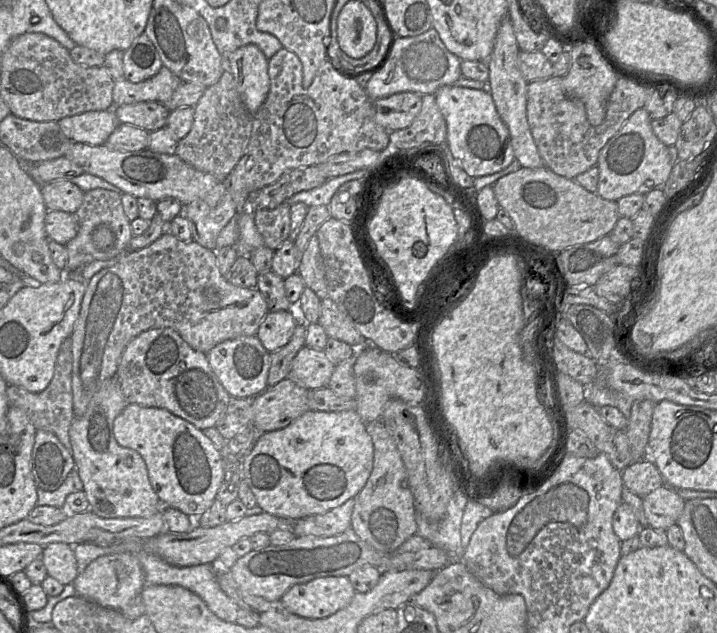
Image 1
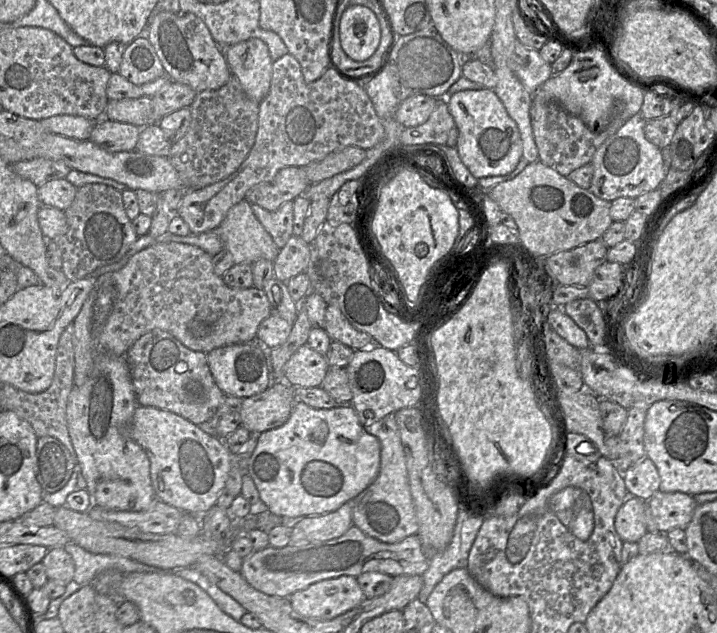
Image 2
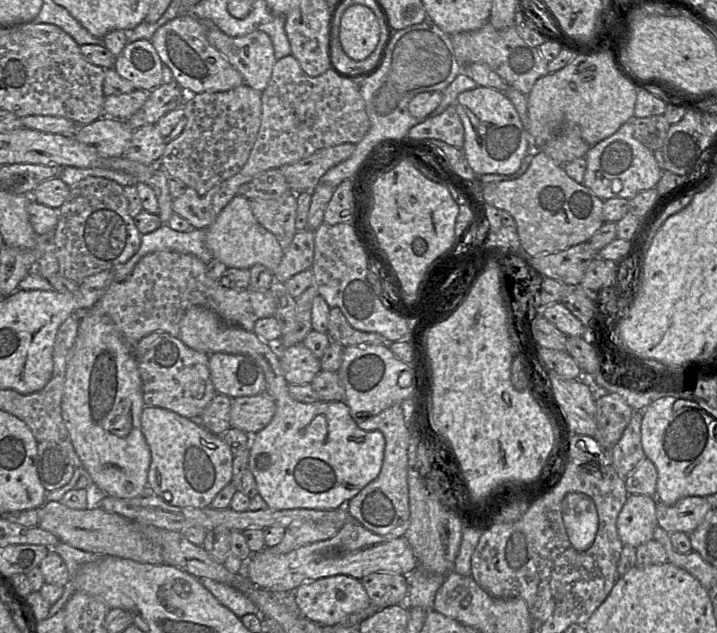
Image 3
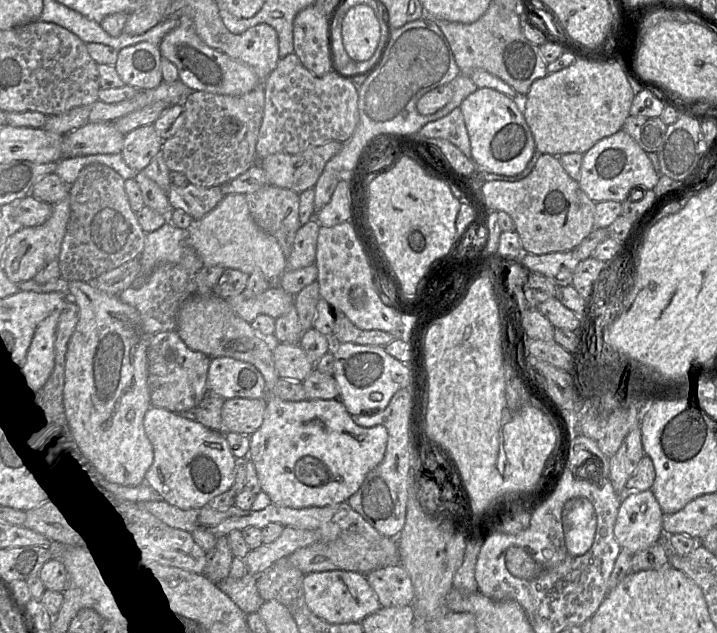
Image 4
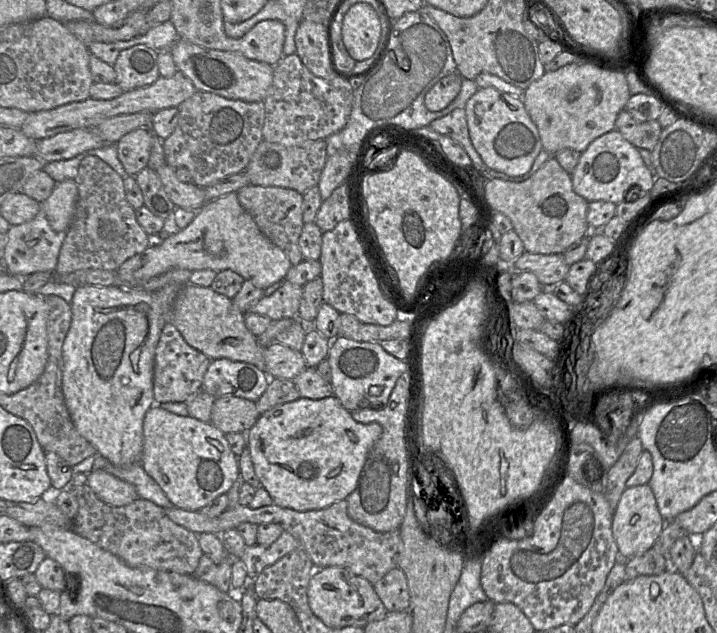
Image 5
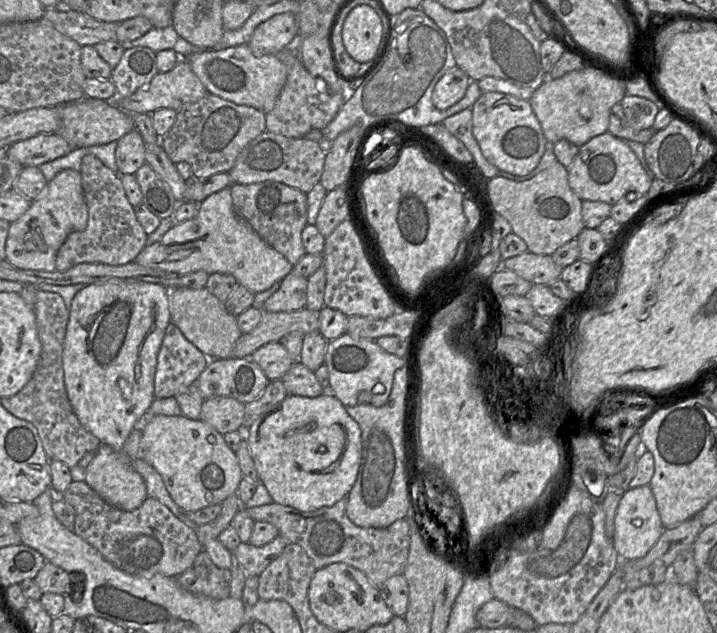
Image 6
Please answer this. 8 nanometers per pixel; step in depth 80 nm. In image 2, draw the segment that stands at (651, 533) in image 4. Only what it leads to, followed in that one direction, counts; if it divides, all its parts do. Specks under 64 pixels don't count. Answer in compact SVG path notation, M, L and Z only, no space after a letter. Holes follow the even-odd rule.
M628 495L619 508L614 526L623 542L638 541L648 532L645 524L645 502L634 495Z

